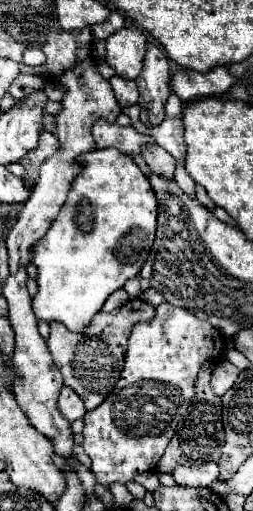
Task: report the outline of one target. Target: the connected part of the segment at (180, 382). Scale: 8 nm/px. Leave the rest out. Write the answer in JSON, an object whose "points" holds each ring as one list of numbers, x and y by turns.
{"points":[[169,302,157,306,151,322,139,322,133,328,117,386,101,406,83,416,83,450,93,462,91,470,99,484,105,488,111,482,127,484,133,474,157,468,179,416,187,412,195,394,199,368,207,360,219,358,223,348,223,336,211,324]]}

